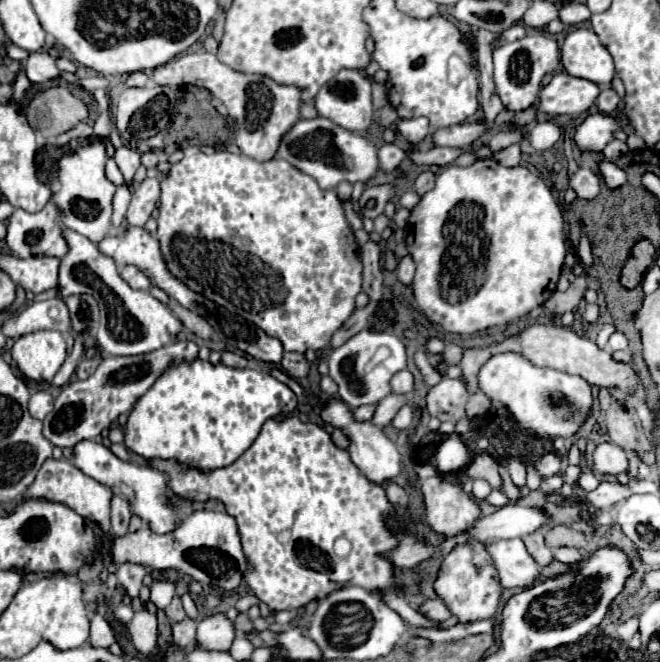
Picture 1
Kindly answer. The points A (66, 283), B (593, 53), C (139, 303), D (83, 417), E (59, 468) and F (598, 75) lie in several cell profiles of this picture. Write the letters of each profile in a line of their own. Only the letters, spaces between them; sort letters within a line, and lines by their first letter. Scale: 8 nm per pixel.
A C
B F
D
E

